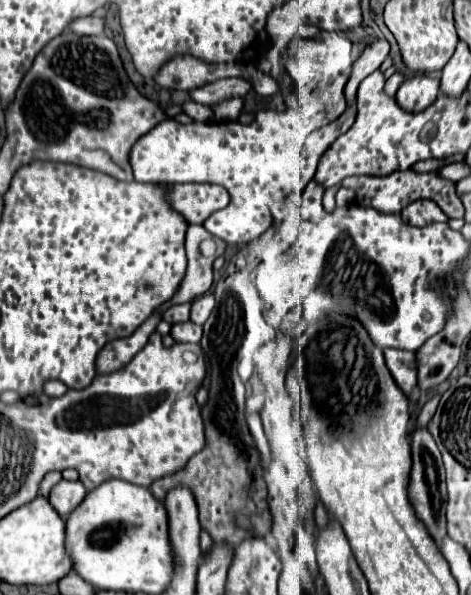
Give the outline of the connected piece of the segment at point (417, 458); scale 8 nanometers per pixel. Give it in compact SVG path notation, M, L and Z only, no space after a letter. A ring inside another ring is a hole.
M415 430L411 434L411 456L413 456L413 468L411 468L411 480L409 480L409 496L413 498L411 502L417 512L417 518L429 528L429 534L435 538L435 542L439 542L447 534L447 526L445 526L445 506L447 506L445 468L443 468L441 452L427 430Z

